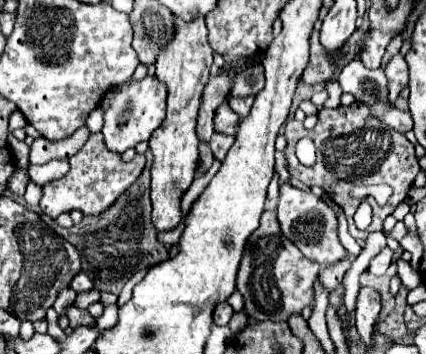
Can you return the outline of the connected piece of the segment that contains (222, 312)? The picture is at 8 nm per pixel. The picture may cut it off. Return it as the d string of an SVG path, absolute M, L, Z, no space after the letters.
M225 301L225 303L219 303L219 305L215 307L215 311L213 311L213 321L215 321L215 325L227 325L229 319L231 319L231 315L233 315L233 309L231 309L231 305Z

